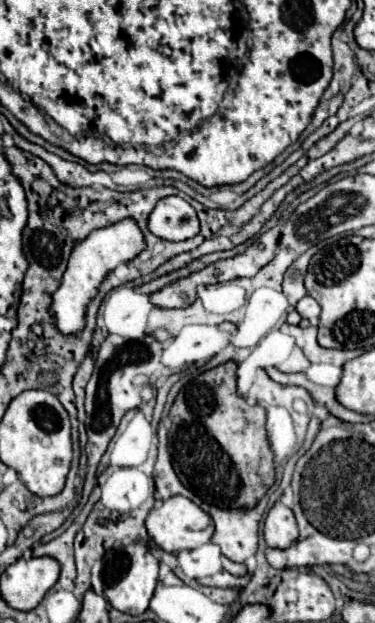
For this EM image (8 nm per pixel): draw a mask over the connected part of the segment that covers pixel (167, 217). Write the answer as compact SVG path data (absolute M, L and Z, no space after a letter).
M164 197L156 203L148 219L150 231L166 241L186 241L200 233L196 211L182 197Z

